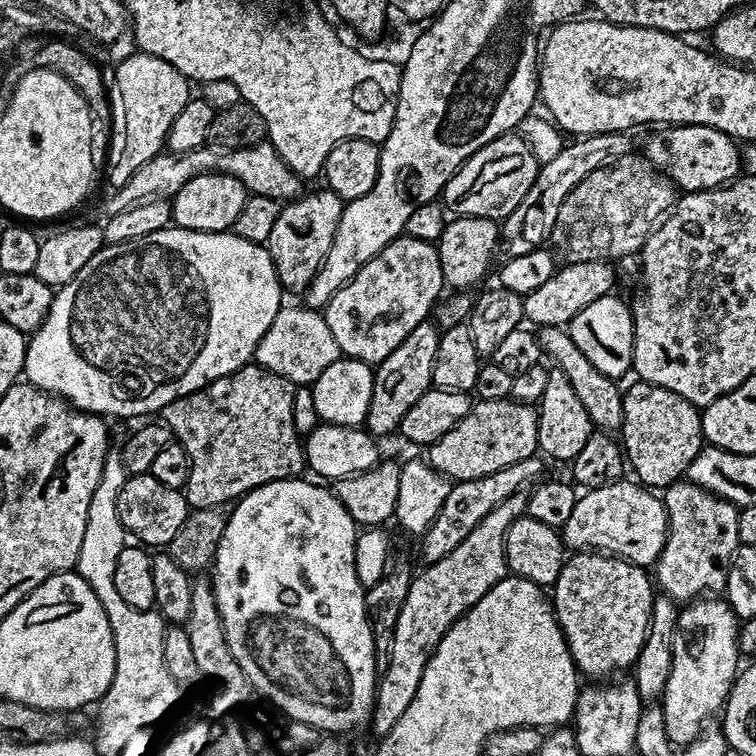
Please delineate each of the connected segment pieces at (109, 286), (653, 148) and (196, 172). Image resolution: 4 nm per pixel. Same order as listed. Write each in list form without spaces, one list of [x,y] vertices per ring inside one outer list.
[[[169,226],[158,230],[154,234],[146,234],[142,238],[134,238],[117,244],[105,243],[104,247],[98,250],[98,254],[94,254],[94,258],[90,258],[90,262],[86,262],[86,266],[82,266],[82,270],[78,270],[78,274],[74,274],[74,278],[70,278],[70,282],[66,282],[61,288],[55,289],[48,316],[40,324],[40,327],[27,337],[28,349],[26,350],[22,376],[27,383],[33,384],[36,388],[41,388],[44,392],[51,392],[53,396],[59,396],[61,400],[67,402],[71,407],[81,412],[95,414],[101,418],[109,418],[108,416],[144,416],[147,412],[159,413],[167,404],[174,402],[179,396],[196,392],[198,389],[204,388],[210,380],[228,376],[234,370],[238,370],[249,363],[255,357],[256,347],[262,338],[262,334],[266,334],[266,330],[270,330],[270,322],[274,322],[274,318],[280,313],[282,307],[280,296],[282,297],[280,279],[274,270],[274,262],[270,258],[267,247],[263,244],[246,242],[246,238],[238,238],[235,232],[231,230],[227,232],[199,232],[198,230],[186,230],[185,228]]]
[[[701,124],[669,125],[657,129],[646,142],[645,159],[671,177],[685,193],[702,192],[731,183],[742,170],[742,154],[737,141],[716,127]]]
[[[267,142],[227,150],[213,150],[208,146],[184,153],[165,150],[150,158],[150,162],[138,166],[138,170],[134,170],[130,179],[111,193],[113,196],[104,204],[105,213],[111,214],[127,208],[135,208],[137,204],[153,198],[174,197],[178,194],[178,190],[182,190],[182,186],[186,186],[186,182],[190,182],[190,178],[198,178],[202,174],[211,172],[225,172],[227,176],[238,178],[253,196],[269,196],[281,202],[291,202],[302,192],[300,189],[302,177],[294,174],[294,170],[290,170],[290,166],[282,162],[274,146]]]

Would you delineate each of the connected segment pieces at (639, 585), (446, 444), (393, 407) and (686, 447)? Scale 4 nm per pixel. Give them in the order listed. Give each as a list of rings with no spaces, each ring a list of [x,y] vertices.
[[[576,550],[550,588],[550,603],[577,669],[588,678],[631,669],[652,621],[654,580],[643,567],[599,550]]]
[[[511,398],[477,399],[466,418],[462,418],[462,422],[454,426],[454,430],[446,430],[442,438],[427,445],[426,452],[426,459],[433,470],[447,476],[452,482],[494,474],[502,470],[502,466],[510,466],[514,462],[522,462],[522,458],[537,455],[537,409],[533,405],[521,404],[519,400]]]
[[[425,322],[414,326],[406,338],[381,364],[374,368],[374,394],[370,394],[370,410],[366,421],[367,431],[377,438],[395,433],[400,427],[402,418],[406,418],[406,410],[422,398],[432,387],[434,374],[434,354],[438,354],[438,342],[441,329],[435,323]]]
[[[643,382],[635,383],[623,393],[624,405],[618,436],[631,475],[649,490],[663,490],[687,473],[690,462],[694,462],[700,449],[705,447],[701,409],[682,398],[682,394],[674,394],[674,390]]]

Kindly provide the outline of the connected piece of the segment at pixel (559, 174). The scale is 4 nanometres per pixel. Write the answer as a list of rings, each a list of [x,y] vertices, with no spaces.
[[[604,132],[602,135],[594,135],[571,141],[563,145],[558,155],[541,165],[539,174],[535,176],[534,184],[527,191],[526,197],[518,204],[510,215],[501,221],[501,243],[503,245],[512,242],[522,242],[530,248],[539,247],[544,240],[549,241],[554,226],[557,224],[558,212],[566,195],[574,188],[582,178],[606,163],[611,163],[619,157],[629,156],[634,151],[633,133]]]

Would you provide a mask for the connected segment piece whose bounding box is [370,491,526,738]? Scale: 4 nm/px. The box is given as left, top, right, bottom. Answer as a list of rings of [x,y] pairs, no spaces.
[[[523,491],[514,493],[506,502],[498,502],[470,534],[466,534],[466,539],[458,542],[446,558],[438,558],[438,562],[427,565],[423,570],[417,571],[410,582],[410,590],[406,594],[406,602],[402,602],[402,614],[398,614],[398,626],[394,626],[394,642],[392,643],[392,653],[388,659],[388,667],[383,669],[376,686],[376,707],[372,710],[370,728],[377,732],[377,737],[383,738],[388,735],[388,731],[406,714],[406,706],[414,702],[414,694],[418,694],[418,682],[422,682],[422,674],[426,670],[429,658],[434,654],[438,642],[450,630],[450,626],[456,619],[473,608],[499,580],[503,580],[509,575],[508,559],[506,558],[506,534],[510,526],[526,512],[526,496]]]

